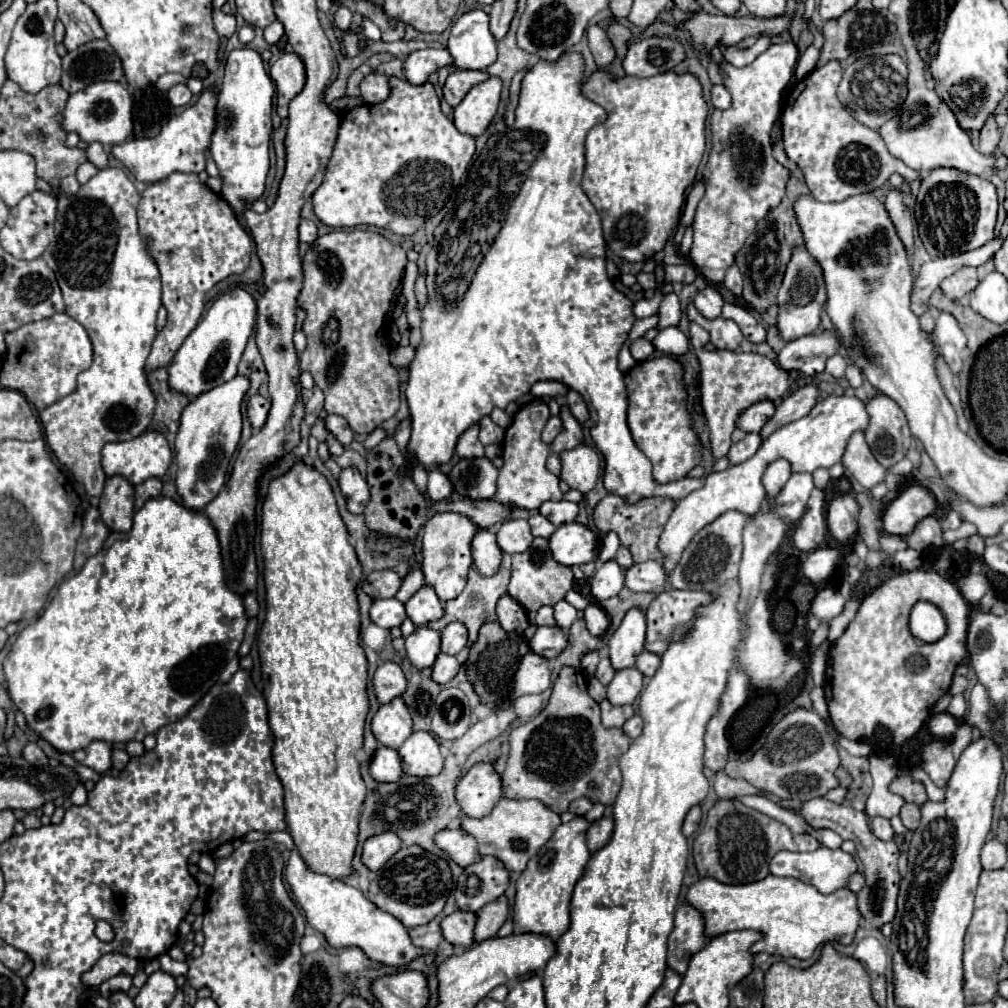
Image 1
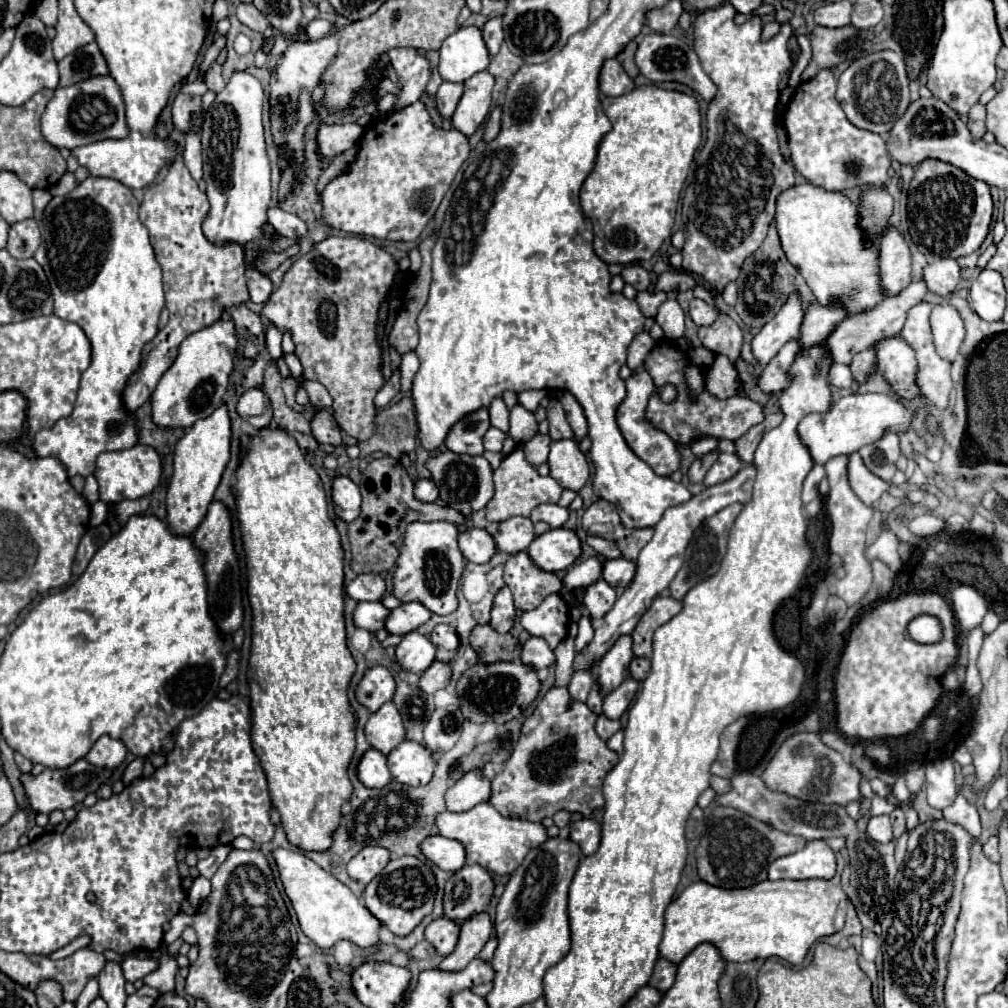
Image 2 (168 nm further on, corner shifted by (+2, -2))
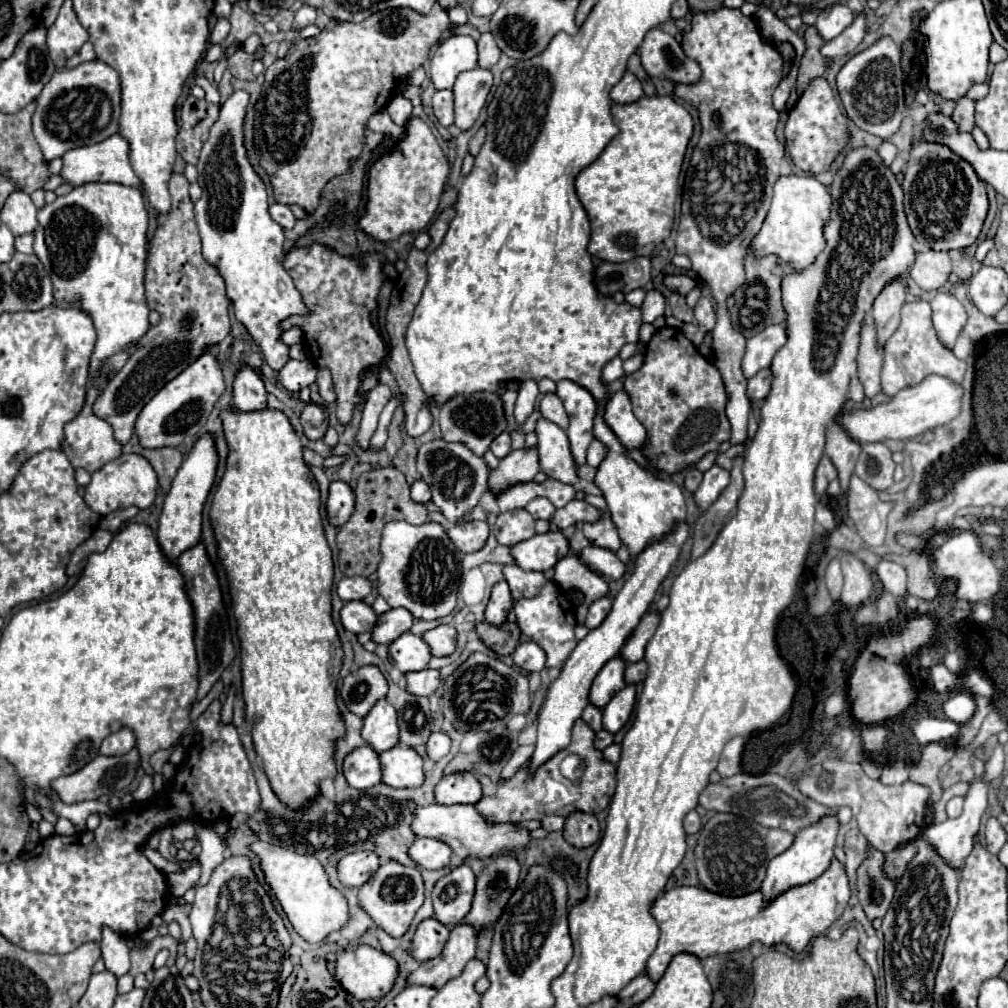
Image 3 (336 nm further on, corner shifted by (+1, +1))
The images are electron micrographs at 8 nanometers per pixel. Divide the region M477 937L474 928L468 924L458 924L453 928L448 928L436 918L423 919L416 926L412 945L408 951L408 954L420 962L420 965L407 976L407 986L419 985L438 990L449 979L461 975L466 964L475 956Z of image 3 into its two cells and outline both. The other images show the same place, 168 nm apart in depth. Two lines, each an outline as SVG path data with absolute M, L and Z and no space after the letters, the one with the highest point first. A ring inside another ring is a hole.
M436 918L423 919L416 926L408 954L418 962L429 961L440 955L450 933L451 928L443 925Z
M468 924L451 928L448 942L440 955L420 962L419 967L407 976L407 986L419 985L438 990L449 979L461 975L466 964L475 956L477 937L474 928Z

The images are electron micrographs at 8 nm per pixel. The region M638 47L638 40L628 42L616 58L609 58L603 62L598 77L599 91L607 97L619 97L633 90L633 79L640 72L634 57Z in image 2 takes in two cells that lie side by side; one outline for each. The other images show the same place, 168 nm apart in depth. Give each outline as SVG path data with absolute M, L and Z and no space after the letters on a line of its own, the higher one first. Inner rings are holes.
M633 39L628 42L621 51L618 52L616 59L619 63L621 63L621 66L623 66L624 70L626 71L626 74L629 75L632 79L637 77L640 72L637 68L634 57L635 57L635 51L638 47L638 40Z
M616 58L603 62L598 77L599 91L607 97L619 97L633 90L633 79L626 74Z

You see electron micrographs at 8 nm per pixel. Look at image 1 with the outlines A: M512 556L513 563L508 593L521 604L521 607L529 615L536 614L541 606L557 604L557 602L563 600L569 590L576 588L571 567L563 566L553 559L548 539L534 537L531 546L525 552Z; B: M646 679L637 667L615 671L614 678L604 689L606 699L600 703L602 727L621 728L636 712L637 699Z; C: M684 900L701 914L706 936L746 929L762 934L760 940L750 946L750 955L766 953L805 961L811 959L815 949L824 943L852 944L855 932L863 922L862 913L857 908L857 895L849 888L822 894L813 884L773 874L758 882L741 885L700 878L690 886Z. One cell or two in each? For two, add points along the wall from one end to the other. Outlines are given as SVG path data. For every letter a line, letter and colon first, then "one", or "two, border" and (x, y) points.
A: one
B: two, border (606, 700), (614, 705), (634, 705)
C: one

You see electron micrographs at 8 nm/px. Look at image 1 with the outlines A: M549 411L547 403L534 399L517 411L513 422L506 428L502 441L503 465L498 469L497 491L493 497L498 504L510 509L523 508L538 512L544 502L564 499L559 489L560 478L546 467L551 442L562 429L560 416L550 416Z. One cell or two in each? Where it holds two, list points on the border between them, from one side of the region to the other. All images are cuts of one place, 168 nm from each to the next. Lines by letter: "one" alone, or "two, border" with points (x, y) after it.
A: two, border (550, 416), (542, 427), (540, 434), (540, 439), (549, 445)

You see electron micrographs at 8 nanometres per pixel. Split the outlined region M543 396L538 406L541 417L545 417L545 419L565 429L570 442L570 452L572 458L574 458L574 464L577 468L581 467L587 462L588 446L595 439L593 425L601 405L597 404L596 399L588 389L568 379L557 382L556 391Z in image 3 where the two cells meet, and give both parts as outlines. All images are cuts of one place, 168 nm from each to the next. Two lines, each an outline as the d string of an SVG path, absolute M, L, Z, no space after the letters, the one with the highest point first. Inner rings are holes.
M562 379L557 382L556 395L560 397L569 417L565 429L570 452L577 468L587 462L587 450L592 440L594 421L601 405L597 404L592 393L574 381Z
M556 392L544 394L543 396L538 406L541 417L556 423L562 429L567 429L569 417L560 397L556 395Z

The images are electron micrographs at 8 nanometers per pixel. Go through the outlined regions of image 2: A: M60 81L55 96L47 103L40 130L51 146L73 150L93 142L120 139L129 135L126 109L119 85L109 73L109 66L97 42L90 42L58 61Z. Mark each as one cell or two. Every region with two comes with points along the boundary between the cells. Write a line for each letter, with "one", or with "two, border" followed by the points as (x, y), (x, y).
A: two, border (109, 75), (94, 75), (71, 85), (58, 87)

